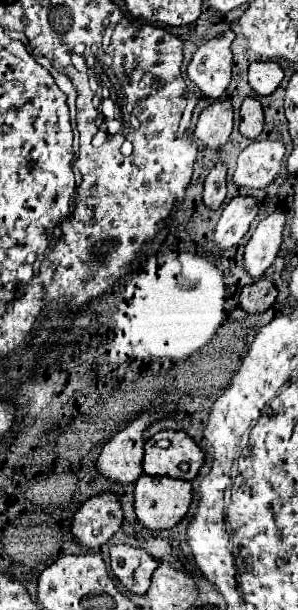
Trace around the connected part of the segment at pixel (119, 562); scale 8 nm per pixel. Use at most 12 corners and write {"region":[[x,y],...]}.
{"region":[[111,546],[111,570],[145,594],[161,564],[143,548]]}

